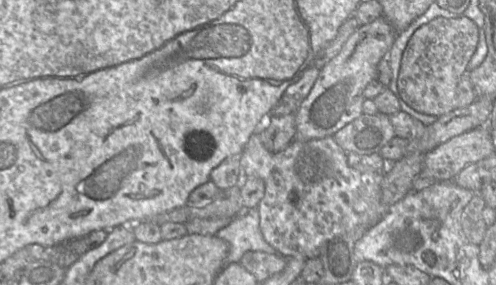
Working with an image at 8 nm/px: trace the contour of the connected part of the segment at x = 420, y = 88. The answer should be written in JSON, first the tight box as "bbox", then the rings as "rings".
{"bbox":[399,17,480,117],"rings":[[[437,17],[411,37],[402,57],[399,92],[408,106],[437,117],[455,109],[456,89],[479,42],[480,28],[468,17]]]}

